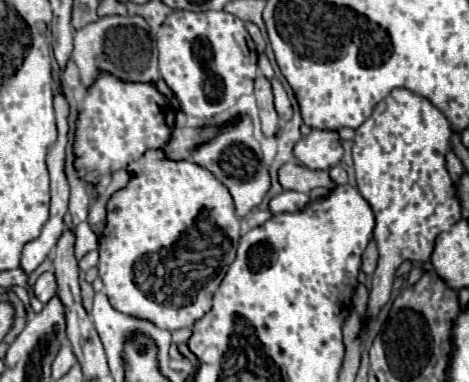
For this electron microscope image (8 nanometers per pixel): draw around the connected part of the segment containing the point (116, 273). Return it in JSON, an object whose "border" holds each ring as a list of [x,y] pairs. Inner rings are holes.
{"border":[[[149,149],[149,153],[143,153],[137,161],[131,161],[129,165],[127,165],[127,173],[129,173],[129,183],[123,187],[123,189],[119,189],[117,193],[113,193],[113,197],[109,199],[109,205],[107,205],[107,227],[105,227],[105,231],[103,231],[103,235],[99,237],[99,259],[97,259],[97,264],[99,260],[99,265],[97,265],[97,269],[99,269],[99,277],[101,277],[101,281],[103,281],[103,285],[105,285],[105,293],[107,293],[107,297],[109,297],[109,303],[113,305],[113,309],[117,309],[117,311],[121,311],[121,313],[129,313],[131,317],[141,317],[141,319],[147,319],[147,321],[153,321],[153,325],[157,325],[159,329],[167,329],[167,331],[175,331],[175,329],[183,329],[183,327],[191,327],[197,319],[201,319],[209,309],[211,309],[211,299],[213,299],[213,293],[215,293],[215,289],[219,287],[219,283],[221,283],[221,275],[223,275],[223,271],[227,269],[227,265],[233,261],[233,257],[235,257],[235,251],[237,251],[237,245],[239,245],[239,237],[241,237],[241,221],[239,221],[239,217],[237,217],[237,213],[235,213],[235,209],[233,209],[233,197],[231,197],[231,193],[229,193],[229,189],[225,189],[225,185],[221,185],[221,181],[217,181],[217,177],[213,177],[213,173],[209,173],[209,169],[201,169],[201,165],[197,165],[197,163],[193,163],[193,161],[189,161],[189,159],[185,159],[185,161],[173,161],[173,159],[169,159],[167,157],[167,153],[165,153],[165,149]],[[177,255],[219,255],[219,257],[209,257],[209,259],[203,259],[201,261],[201,265],[197,263],[197,271],[195,271],[195,275],[191,277],[191,279],[179,279],[177,281],[177,265],[171,261],[171,263],[165,263],[165,265],[161,265],[161,259],[175,259],[177,261]]]}

